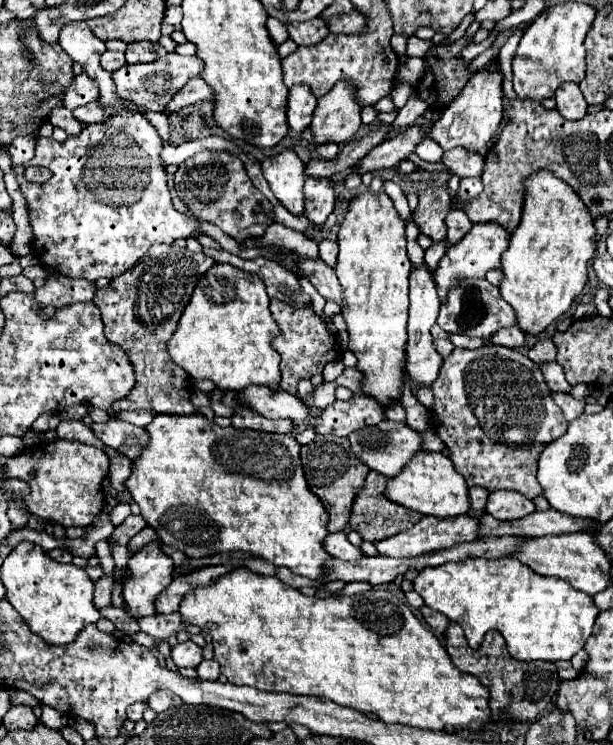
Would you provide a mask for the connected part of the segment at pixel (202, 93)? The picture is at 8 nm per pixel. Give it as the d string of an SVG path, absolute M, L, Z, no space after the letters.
M194 78L190 80L172 100L170 100L170 106L166 106L164 112L178 112L182 106L188 106L188 104L194 104L198 100L214 100L214 90L210 90L210 86L202 80L202 78Z

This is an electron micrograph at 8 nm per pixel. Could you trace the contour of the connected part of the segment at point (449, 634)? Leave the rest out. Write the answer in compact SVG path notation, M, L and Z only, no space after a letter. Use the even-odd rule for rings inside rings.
M450 622L450 626L446 628L446 650L458 670L480 678L480 682L486 688L490 688L492 718L498 718L498 712L504 712L508 720L534 722L544 714L544 710L548 710L554 694L558 692L560 678L554 662L542 662L542 660L518 662L506 650L506 642L502 634L498 634L498 630L486 632L484 642L480 644L478 650L474 650L468 646L466 636L462 634L462 628L456 622Z

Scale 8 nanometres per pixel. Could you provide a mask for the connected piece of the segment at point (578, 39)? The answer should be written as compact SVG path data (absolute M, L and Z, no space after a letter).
M582 2L554 4L542 10L534 22L524 30L520 46L514 54L514 90L518 98L532 98L536 102L552 98L562 82L580 84L586 74L584 38L596 18L596 8Z

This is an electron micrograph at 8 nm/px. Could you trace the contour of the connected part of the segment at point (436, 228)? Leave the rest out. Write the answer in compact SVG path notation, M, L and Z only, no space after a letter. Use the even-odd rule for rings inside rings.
M426 186L422 194L418 194L418 208L414 210L414 222L420 226L420 232L430 236L434 242L446 238L446 224L444 218L450 210L452 198L448 188L434 190L434 186Z

